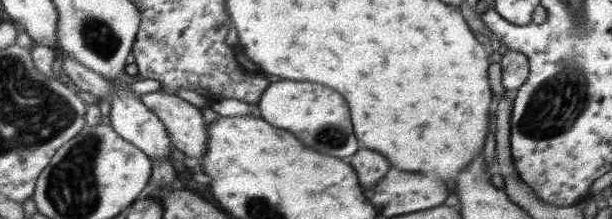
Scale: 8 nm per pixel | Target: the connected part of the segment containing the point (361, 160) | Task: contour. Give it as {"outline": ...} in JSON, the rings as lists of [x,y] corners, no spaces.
{"outline":[[[369,149],[357,151],[351,157],[351,165],[353,165],[355,173],[359,175],[361,187],[373,187],[389,171],[387,159],[381,157],[379,153],[375,153],[375,151],[369,151]]]}

